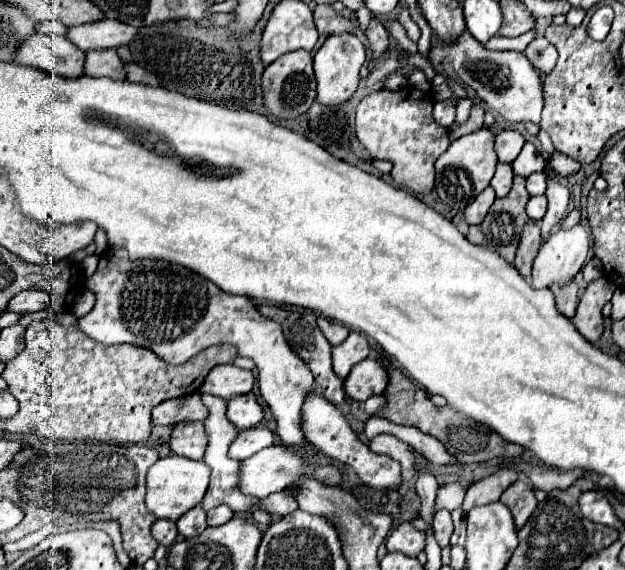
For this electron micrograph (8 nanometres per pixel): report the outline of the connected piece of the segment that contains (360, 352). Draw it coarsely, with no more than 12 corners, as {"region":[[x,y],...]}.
{"region":[[352,331],[332,347],[332,365],[338,377],[370,355],[368,339]]}

